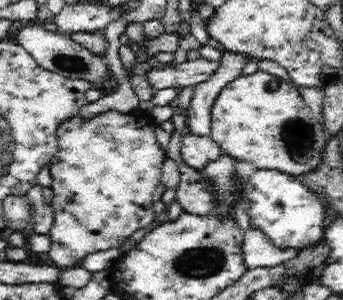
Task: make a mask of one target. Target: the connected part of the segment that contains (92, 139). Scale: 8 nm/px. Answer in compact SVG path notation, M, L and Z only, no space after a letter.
M108 110L83 120L78 113L61 122L57 128L58 151L49 160L52 176L53 226L48 234L51 238L49 259L57 267L64 269L78 266L82 260L99 250L120 248L123 241L139 228L158 219L155 206L155 188L161 184L161 172L166 150L156 140L156 123L149 114L143 112L122 113Z

